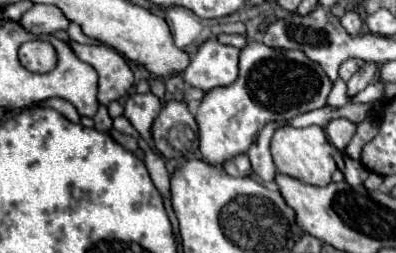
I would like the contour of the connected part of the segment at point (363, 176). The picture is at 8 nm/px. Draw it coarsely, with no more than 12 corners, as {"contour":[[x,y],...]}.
{"contour":[[345,160],[345,180],[359,186],[369,170],[361,162]]}

